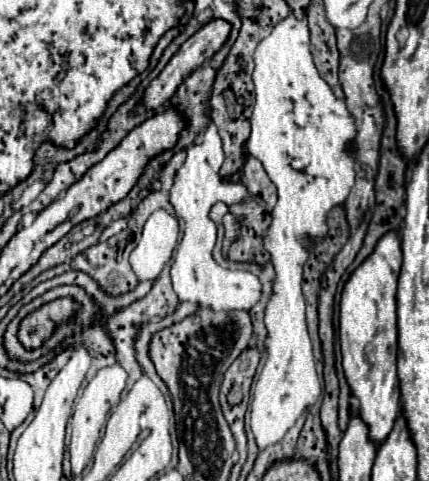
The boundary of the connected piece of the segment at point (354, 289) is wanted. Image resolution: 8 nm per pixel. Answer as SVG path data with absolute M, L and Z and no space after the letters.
M394 231L386 233L374 253L350 275L340 301L340 347L346 381L360 403L360 419L368 425L370 441L382 445L400 417L396 377L396 287L402 249Z

